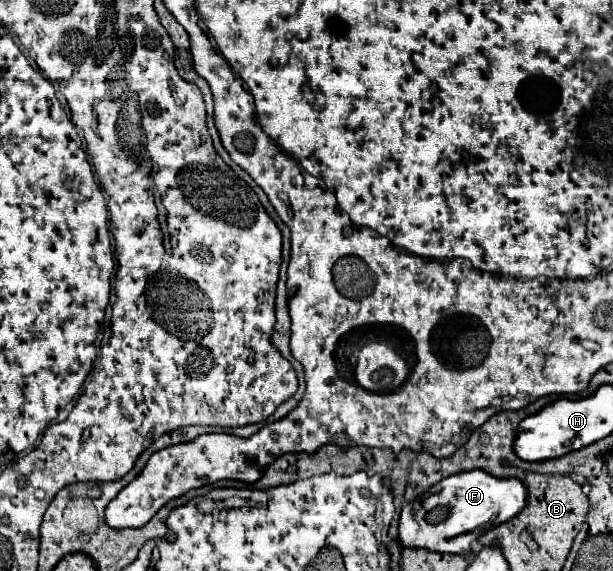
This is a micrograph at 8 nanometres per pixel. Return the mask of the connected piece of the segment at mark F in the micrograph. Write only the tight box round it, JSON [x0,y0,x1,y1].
[399,470,527,554]

